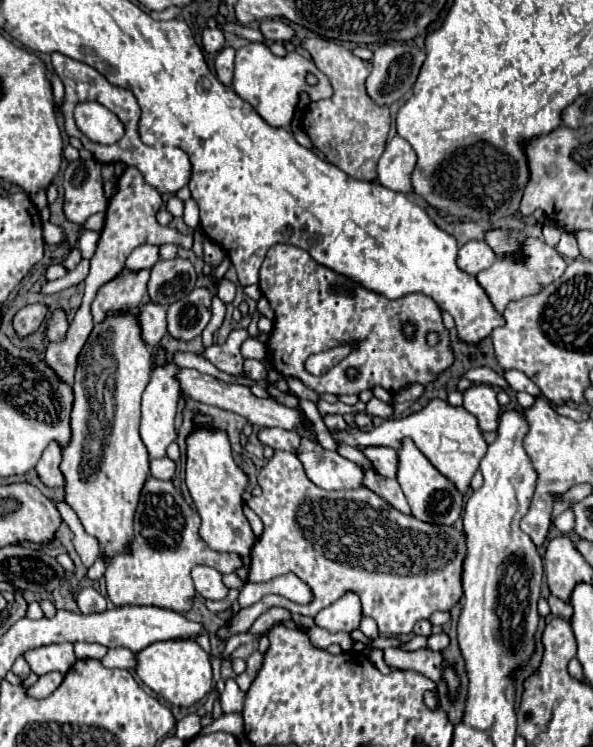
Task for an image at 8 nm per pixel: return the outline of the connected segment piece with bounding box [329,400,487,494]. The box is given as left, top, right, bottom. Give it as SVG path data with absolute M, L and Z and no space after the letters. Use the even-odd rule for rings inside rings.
M431 400L423 410L407 418L399 418L399 420L389 418L381 426L375 426L369 432L363 432L361 428L349 428L349 430L329 430L329 434L337 444L349 444L357 448L369 448L369 446L399 448L405 438L411 438L415 446L427 456L427 460L445 478L449 478L461 494L469 490L469 482L473 474L477 472L481 458L487 452L487 442L483 440L483 434L479 430L475 416L469 414L463 406L453 408L443 400Z

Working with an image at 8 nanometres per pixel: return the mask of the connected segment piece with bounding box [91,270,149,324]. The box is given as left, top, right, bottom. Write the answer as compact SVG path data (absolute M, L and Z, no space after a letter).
M123 270L115 280L101 286L91 308L95 324L105 320L107 312L111 310L129 312L139 308L139 304L145 300L147 294L147 280L149 280L149 270L141 272Z

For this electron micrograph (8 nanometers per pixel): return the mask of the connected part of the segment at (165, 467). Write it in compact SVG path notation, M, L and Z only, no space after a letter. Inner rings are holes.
M159 458L151 462L151 476L157 480L171 480L175 474L175 462L169 458Z

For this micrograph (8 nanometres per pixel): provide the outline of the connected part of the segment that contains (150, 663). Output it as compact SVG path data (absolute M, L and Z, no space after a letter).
M171 640L147 646L137 652L137 674L155 694L181 708L197 704L213 686L211 656L195 640Z

